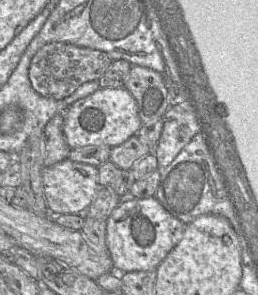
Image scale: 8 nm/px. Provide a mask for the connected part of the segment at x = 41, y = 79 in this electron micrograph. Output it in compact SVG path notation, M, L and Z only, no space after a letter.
M64 42L42 46L32 57L28 77L32 88L41 96L61 100L70 96L83 83L98 80L111 65L109 56L99 50Z

